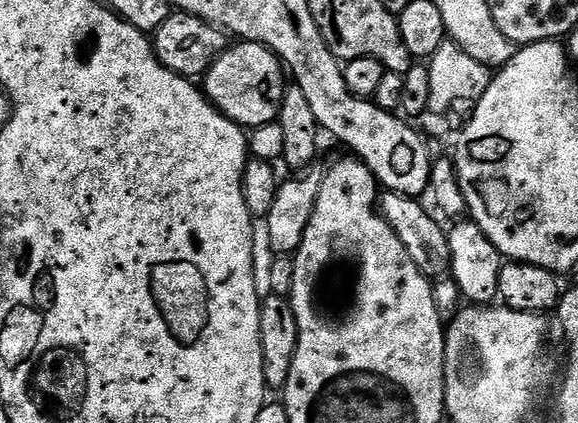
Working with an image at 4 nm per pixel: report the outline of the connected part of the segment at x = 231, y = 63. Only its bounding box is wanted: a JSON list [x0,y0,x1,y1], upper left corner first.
[202,41,286,129]

